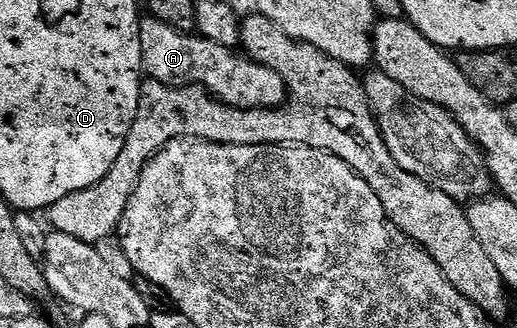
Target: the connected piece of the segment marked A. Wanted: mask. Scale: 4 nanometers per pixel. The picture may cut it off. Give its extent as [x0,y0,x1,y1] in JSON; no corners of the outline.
[140,17,288,111]

